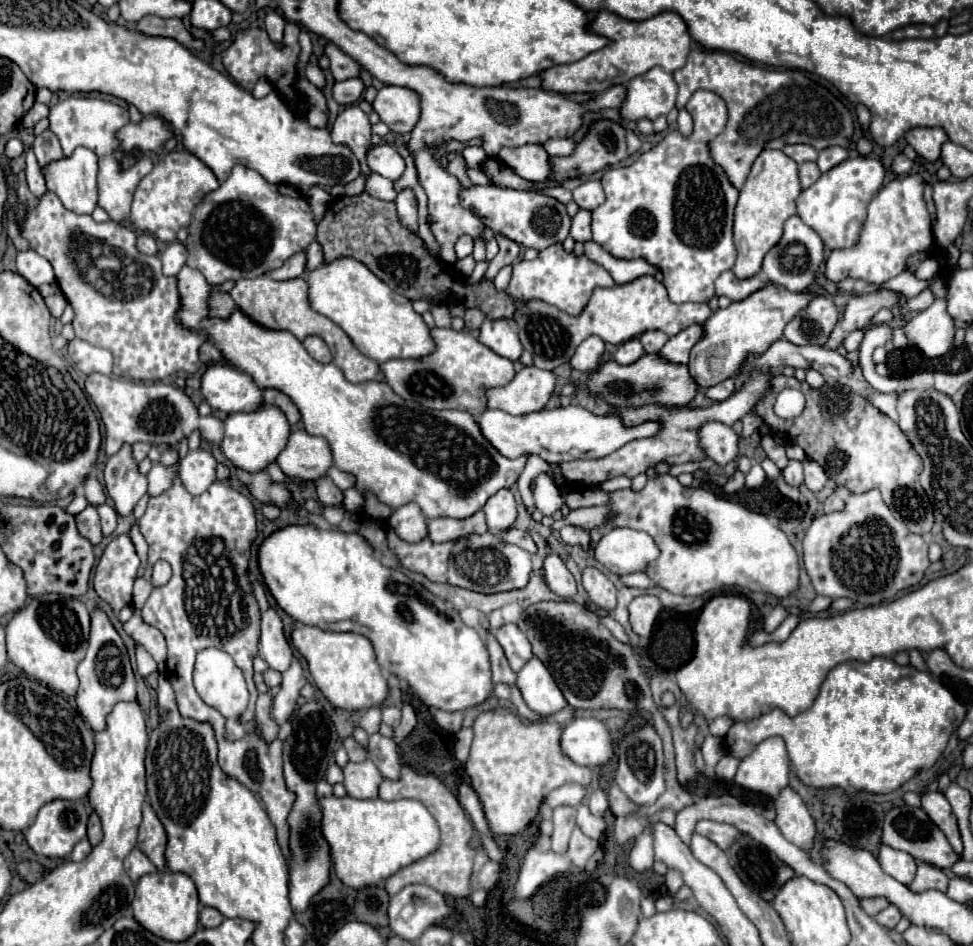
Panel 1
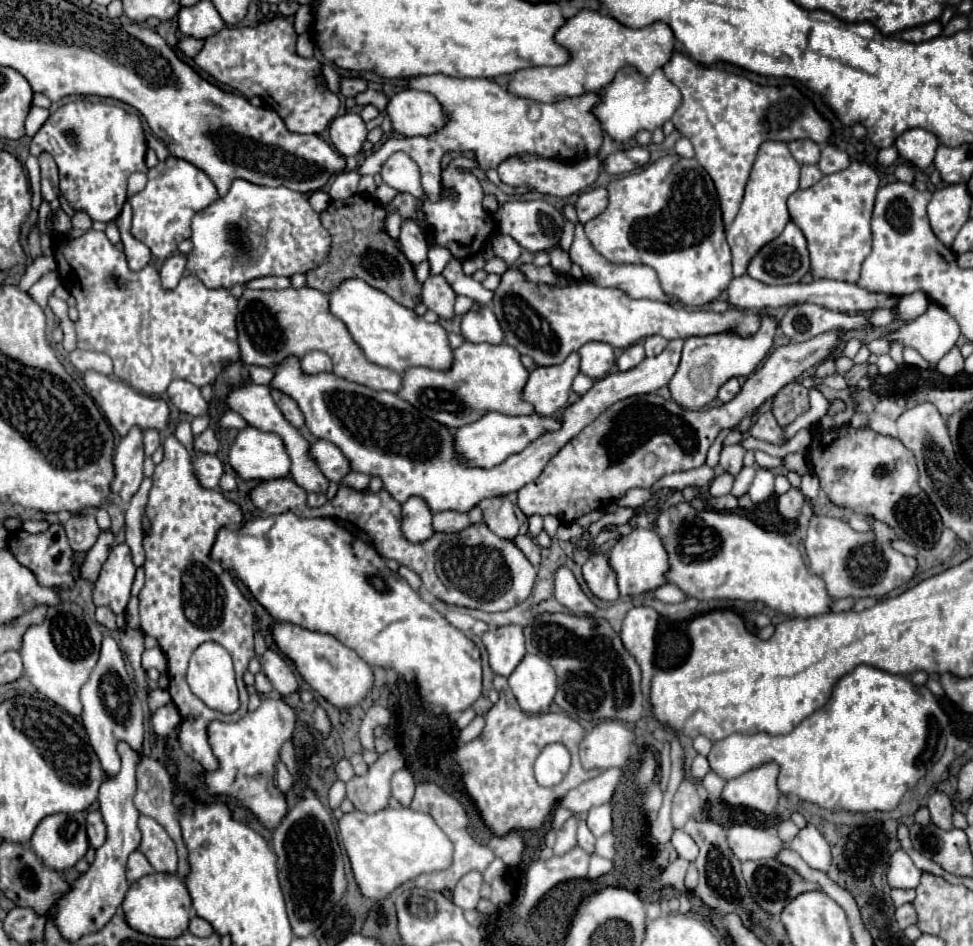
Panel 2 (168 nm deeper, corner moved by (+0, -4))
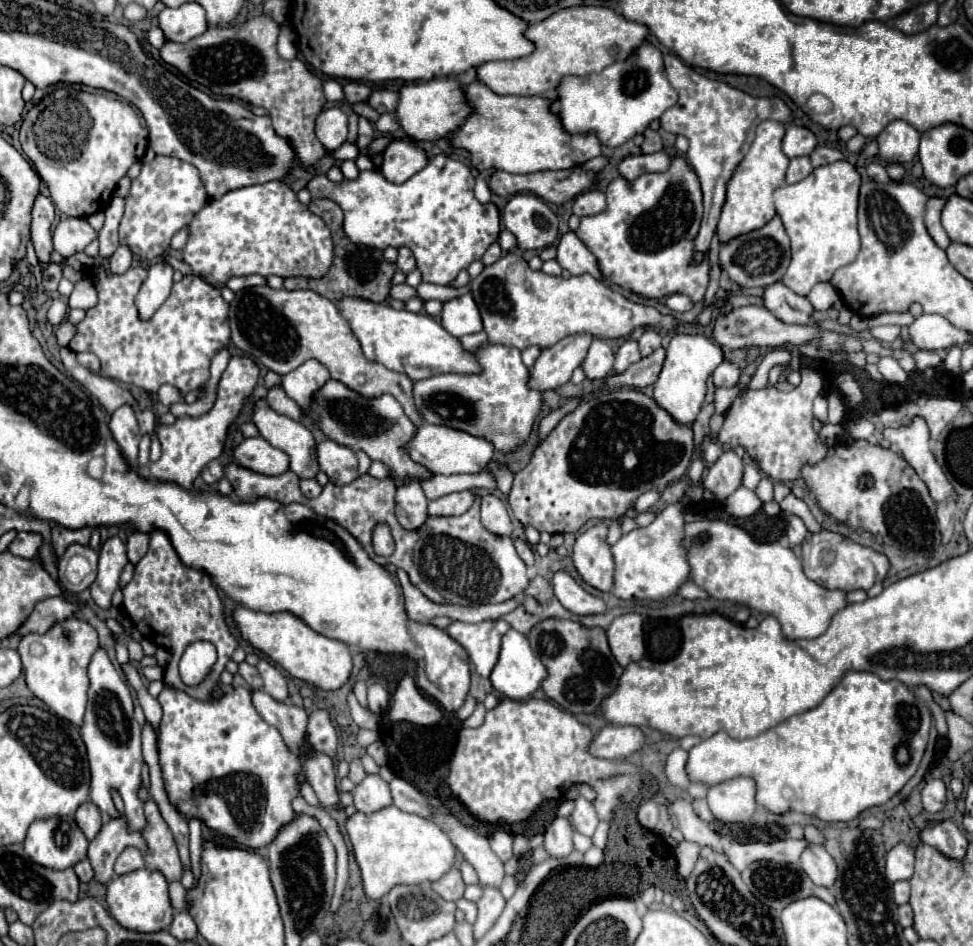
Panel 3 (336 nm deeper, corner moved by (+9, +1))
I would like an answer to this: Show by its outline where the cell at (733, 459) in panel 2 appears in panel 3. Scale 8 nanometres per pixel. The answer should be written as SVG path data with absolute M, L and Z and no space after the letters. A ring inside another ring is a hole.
M731 449L731 451L725 451L709 467L703 487L711 489L723 501L741 485L741 475L743 475L743 459Z

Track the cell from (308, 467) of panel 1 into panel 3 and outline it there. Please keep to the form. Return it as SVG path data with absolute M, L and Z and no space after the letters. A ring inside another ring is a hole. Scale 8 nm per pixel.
M327 439L317 445L317 461L331 483L347 485L357 479L357 457L349 447Z

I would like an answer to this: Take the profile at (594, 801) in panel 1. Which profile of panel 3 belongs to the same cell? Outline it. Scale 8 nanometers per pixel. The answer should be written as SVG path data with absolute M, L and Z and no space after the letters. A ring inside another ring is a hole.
M579 797L579 799L575 801L575 809L573 809L573 813L571 813L571 825L573 825L579 833L591 837L591 835L595 833L597 823L599 823L599 819L597 819L597 813L595 813L593 803L589 803L587 799L581 799L581 797Z

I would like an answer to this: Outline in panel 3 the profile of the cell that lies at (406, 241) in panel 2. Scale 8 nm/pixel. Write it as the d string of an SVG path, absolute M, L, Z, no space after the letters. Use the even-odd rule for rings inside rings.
M401 247L401 249L399 249L397 267L399 267L403 273L411 273L411 271L417 267L417 263L415 263L415 259L413 259L413 253L409 251L409 247Z

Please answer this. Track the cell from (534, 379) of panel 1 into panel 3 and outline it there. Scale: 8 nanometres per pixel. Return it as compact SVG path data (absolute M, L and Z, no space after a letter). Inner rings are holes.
M569 335L549 349L543 349L529 369L529 387L535 391L553 391L565 385L573 371L583 363L591 335Z

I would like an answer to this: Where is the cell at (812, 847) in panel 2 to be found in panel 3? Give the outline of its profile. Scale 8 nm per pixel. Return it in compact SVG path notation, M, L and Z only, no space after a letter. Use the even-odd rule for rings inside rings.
M807 843L805 851L801 853L799 865L809 875L809 879L813 879L813 883L823 887L831 887L837 877L837 865L833 857L823 845L817 843Z

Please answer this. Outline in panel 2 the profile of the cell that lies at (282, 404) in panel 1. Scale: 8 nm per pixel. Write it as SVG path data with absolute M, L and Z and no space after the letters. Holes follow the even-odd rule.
M274 388L272 390L272 398L274 398L274 402L278 404L278 408L282 410L284 418L290 424L294 424L296 428L302 428L304 426L304 414L302 414L302 410L298 408L298 404L288 394L284 394L284 392L280 392L280 390Z

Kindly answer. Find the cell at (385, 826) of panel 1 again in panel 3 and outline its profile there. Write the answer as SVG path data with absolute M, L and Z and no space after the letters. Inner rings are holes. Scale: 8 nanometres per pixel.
M395 805L369 815L357 811L345 821L345 829L361 871L363 889L371 899L385 897L395 885L437 881L455 865L455 847L445 831L441 831L441 827L437 827L431 819L401 811Z

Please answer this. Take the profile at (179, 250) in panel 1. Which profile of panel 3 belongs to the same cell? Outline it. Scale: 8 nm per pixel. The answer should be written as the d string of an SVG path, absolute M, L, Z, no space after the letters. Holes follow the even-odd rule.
M159 259L149 267L149 277L143 281L141 291L135 299L141 319L149 319L169 297L173 285L173 267Z

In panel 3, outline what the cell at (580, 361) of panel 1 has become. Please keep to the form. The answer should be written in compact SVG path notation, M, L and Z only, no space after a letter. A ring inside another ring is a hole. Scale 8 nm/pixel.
M593 339L581 367L583 367L585 375L587 375L587 379L591 379L591 381L605 379L613 369L613 351L607 345L607 341Z

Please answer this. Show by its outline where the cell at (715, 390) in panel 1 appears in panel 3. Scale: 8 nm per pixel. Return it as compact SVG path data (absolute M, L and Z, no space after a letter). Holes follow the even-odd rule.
M723 361L713 373L713 383L715 383L715 387L733 387L739 381L739 375L741 375L741 371L735 363Z

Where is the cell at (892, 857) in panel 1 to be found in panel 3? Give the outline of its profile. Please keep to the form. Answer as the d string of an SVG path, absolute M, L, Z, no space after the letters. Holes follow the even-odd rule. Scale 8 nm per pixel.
M899 843L887 853L887 879L891 883L911 879L913 875L913 865L915 865L915 853L911 847Z

